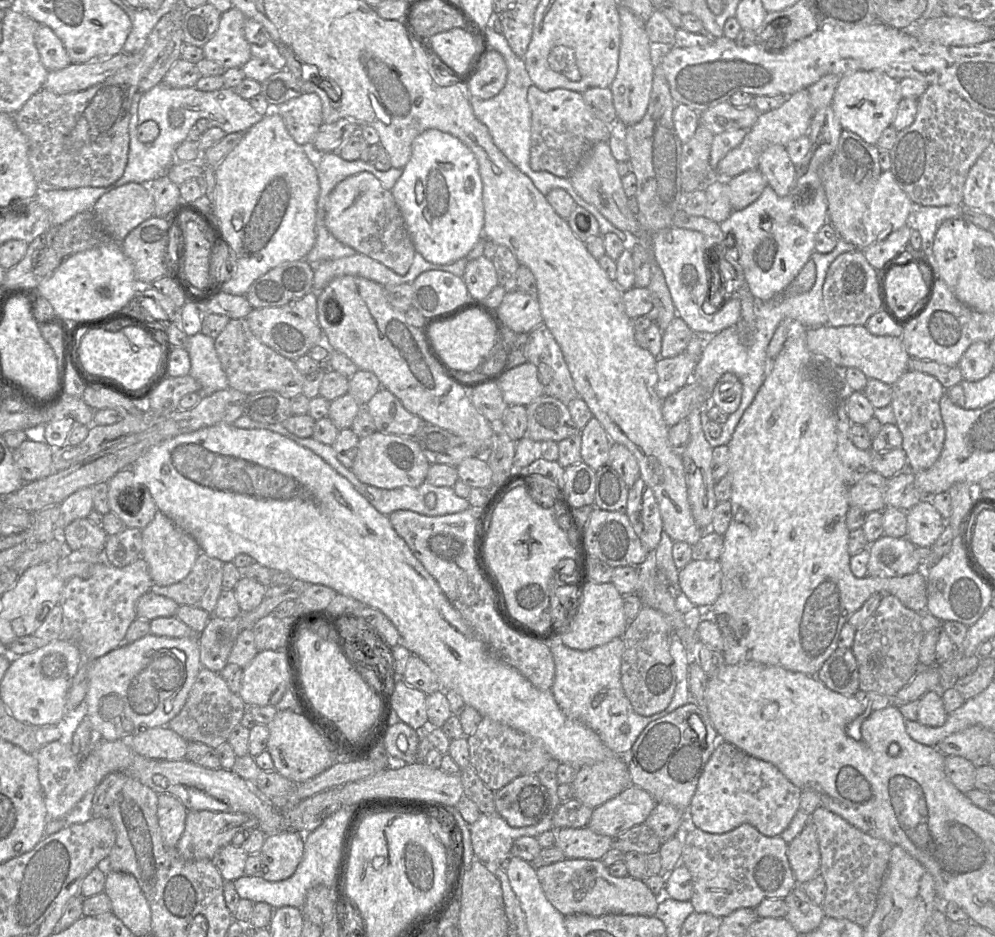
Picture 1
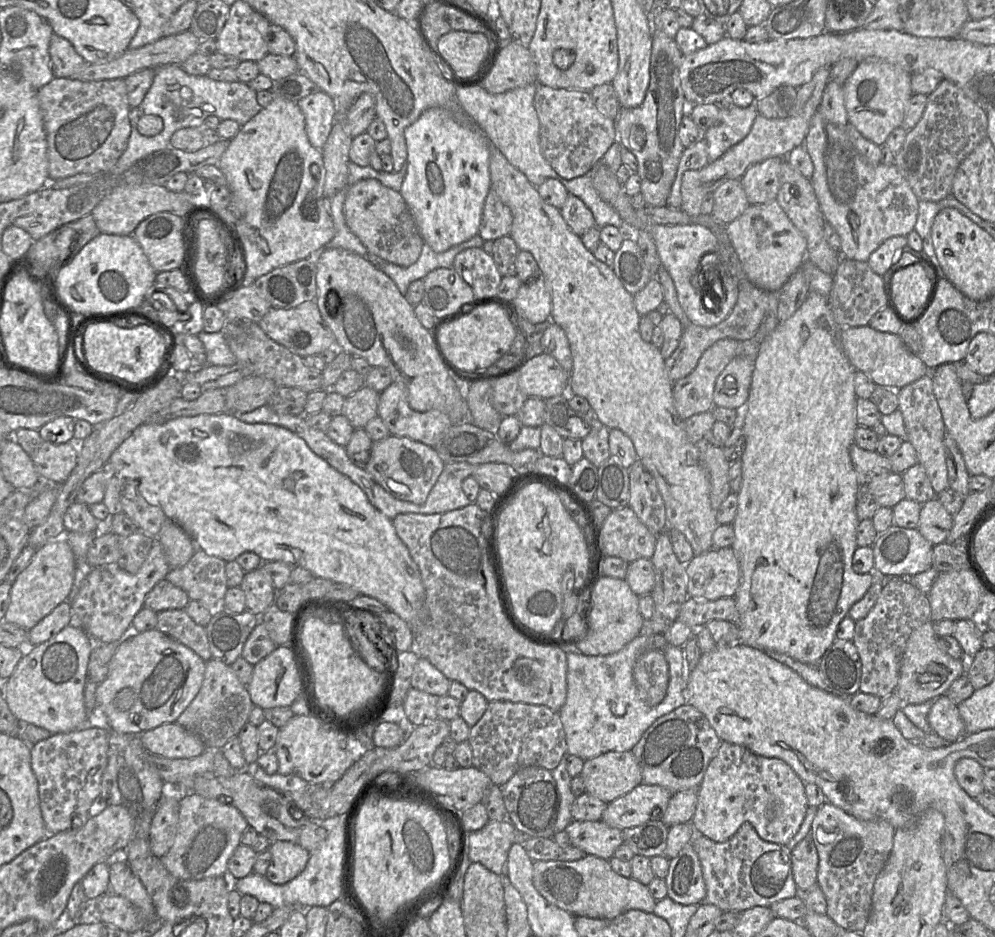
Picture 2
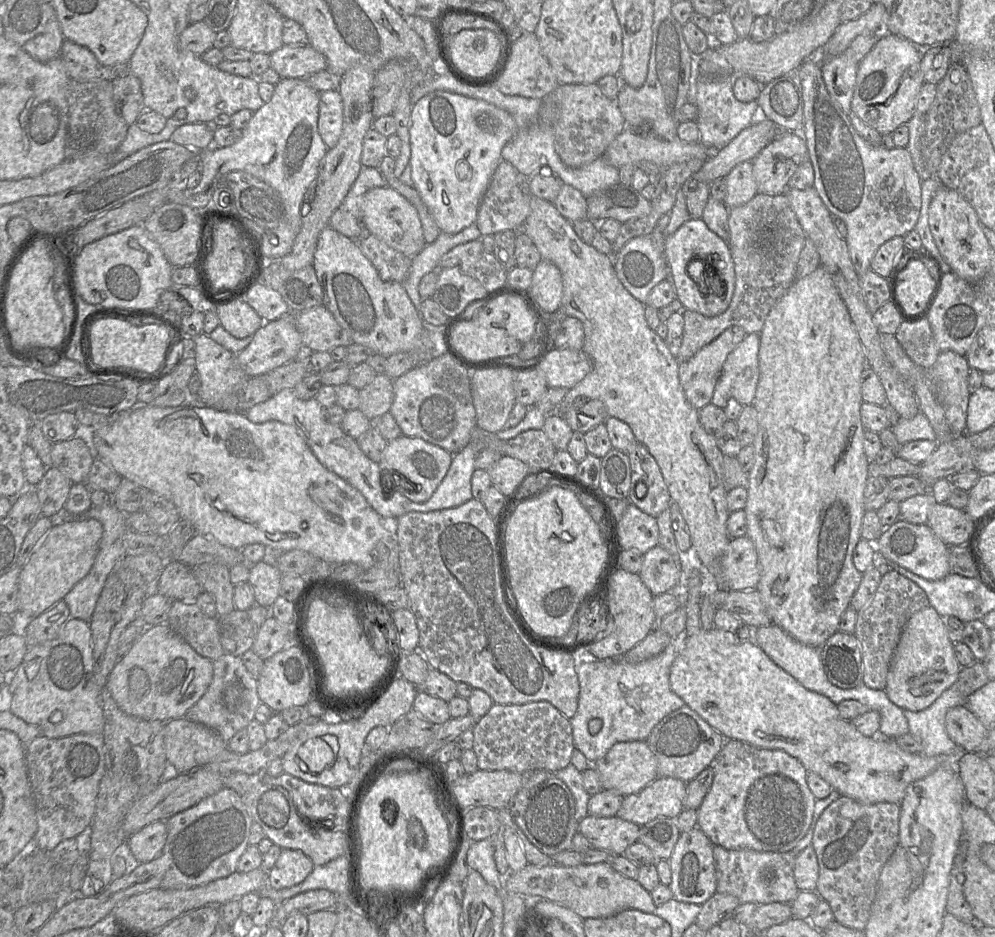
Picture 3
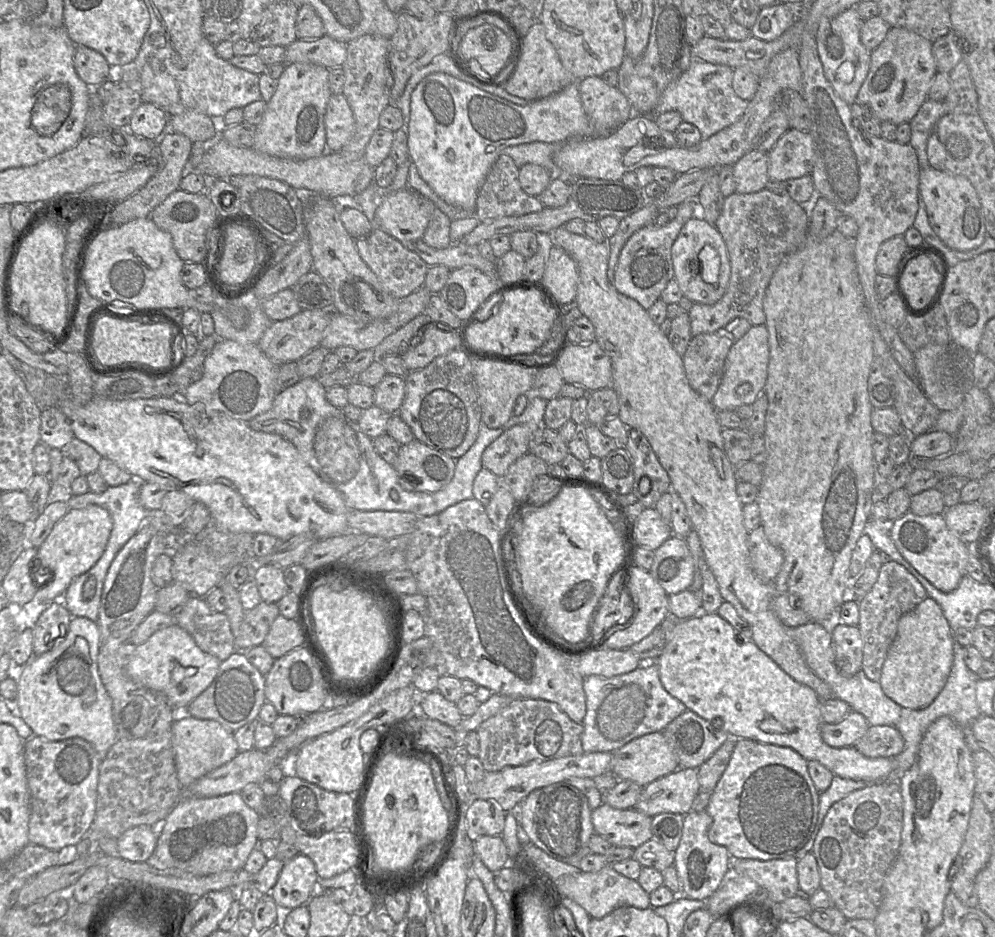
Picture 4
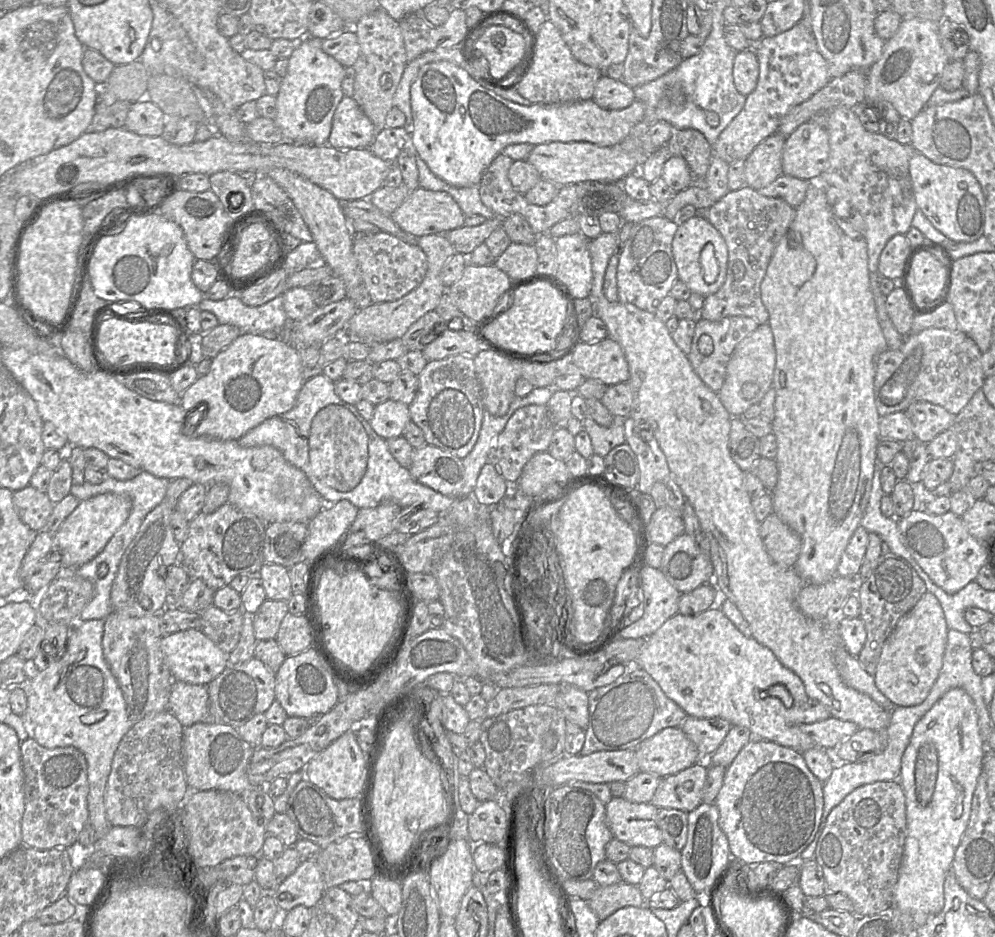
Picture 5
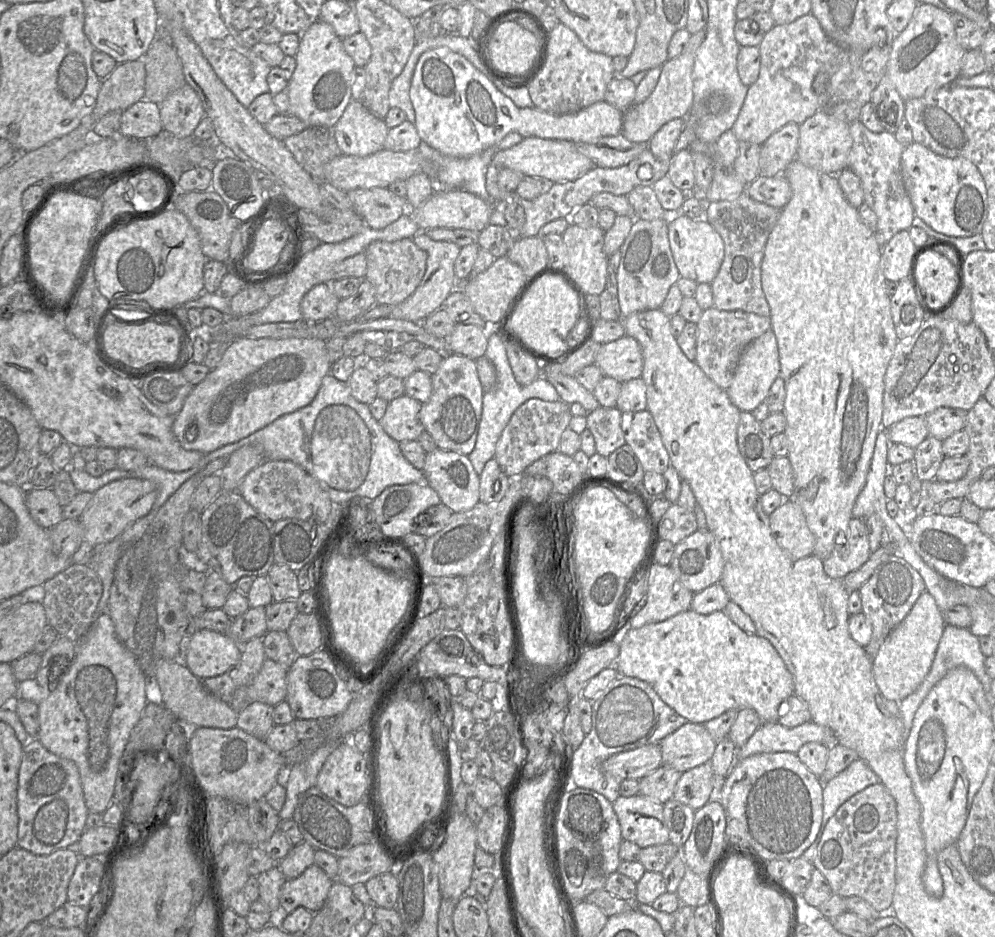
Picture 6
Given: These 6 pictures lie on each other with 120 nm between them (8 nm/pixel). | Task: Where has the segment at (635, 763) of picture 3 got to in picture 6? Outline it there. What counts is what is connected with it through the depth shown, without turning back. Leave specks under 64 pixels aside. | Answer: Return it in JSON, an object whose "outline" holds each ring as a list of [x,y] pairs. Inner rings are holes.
{"outline":[[[687,722],[659,743],[662,766],[681,773],[709,762],[717,743],[703,724]]]}

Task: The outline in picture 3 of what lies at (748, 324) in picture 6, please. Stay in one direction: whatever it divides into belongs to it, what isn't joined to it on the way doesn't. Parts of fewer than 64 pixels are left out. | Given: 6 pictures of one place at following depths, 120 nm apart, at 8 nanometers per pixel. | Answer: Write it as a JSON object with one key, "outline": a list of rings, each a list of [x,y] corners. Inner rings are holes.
{"outline":[[[731,326],[703,346],[690,359],[680,362],[678,377],[687,401],[697,410],[711,403],[714,389],[728,354],[746,337],[740,326]]]}

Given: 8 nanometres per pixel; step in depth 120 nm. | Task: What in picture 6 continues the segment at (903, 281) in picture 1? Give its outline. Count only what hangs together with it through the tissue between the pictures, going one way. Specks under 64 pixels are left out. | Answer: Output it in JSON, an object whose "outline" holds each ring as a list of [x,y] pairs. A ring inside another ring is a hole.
{"outline":[[[934,251],[925,252],[917,258],[913,279],[924,304],[928,307],[942,305],[956,284],[954,267]]]}

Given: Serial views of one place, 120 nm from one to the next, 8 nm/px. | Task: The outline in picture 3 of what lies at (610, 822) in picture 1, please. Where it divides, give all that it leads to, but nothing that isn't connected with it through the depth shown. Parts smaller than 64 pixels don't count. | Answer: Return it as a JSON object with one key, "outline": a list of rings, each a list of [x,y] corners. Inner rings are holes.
{"outline":[[[657,777],[640,791],[625,796],[616,816],[638,826],[657,817],[676,818],[683,810],[686,783],[673,777]]]}

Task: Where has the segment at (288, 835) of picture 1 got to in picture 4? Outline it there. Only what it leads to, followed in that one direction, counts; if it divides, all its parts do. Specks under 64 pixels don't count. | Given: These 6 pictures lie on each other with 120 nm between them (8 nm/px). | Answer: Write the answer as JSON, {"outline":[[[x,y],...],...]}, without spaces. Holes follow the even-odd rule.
{"outline":[[[302,853],[284,863],[269,894],[276,905],[294,909],[306,905],[317,892],[318,875],[313,861]]]}

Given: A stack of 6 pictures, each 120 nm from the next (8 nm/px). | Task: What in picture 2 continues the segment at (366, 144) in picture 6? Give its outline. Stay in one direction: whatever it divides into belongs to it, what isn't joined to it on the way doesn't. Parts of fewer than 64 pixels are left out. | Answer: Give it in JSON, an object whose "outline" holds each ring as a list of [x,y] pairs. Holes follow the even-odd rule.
{"outline":[[[317,91],[297,101],[305,118],[305,129],[312,146],[322,149],[335,121],[335,100]]]}

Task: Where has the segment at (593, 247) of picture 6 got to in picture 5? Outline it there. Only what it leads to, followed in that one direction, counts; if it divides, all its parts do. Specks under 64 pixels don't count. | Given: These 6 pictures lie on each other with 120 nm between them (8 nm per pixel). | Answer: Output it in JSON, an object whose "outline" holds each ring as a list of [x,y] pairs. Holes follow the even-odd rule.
{"outline":[[[580,232],[555,239],[556,271],[549,276],[572,300],[587,298],[591,290],[590,240]]]}

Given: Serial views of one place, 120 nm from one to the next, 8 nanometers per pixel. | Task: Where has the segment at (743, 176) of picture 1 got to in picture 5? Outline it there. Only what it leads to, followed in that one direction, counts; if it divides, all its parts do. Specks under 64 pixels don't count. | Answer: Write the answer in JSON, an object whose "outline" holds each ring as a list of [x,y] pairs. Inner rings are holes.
{"outline":[[[807,121],[785,139],[782,151],[784,175],[817,182],[826,169],[829,157],[829,136],[825,127]]]}

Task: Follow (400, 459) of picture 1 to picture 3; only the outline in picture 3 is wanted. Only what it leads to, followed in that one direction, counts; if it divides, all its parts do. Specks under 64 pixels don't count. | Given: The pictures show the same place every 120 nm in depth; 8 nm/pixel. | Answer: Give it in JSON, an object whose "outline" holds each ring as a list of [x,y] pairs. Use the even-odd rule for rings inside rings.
{"outline":[[[402,435],[399,438],[388,441],[387,447],[378,463],[383,471],[381,482],[388,490],[391,489],[391,484],[385,473],[385,471],[389,470],[393,474],[390,475],[393,489],[398,490],[412,502],[423,503],[429,500],[447,474],[452,459],[453,454],[438,446],[418,437]]]}

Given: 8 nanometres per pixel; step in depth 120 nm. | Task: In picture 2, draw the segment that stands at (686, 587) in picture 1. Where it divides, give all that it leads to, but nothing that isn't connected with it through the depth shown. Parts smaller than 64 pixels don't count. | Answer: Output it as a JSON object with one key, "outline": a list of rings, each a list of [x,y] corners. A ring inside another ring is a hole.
{"outline":[[[731,546],[695,555],[685,566],[688,597],[732,597],[740,584],[740,566]]]}

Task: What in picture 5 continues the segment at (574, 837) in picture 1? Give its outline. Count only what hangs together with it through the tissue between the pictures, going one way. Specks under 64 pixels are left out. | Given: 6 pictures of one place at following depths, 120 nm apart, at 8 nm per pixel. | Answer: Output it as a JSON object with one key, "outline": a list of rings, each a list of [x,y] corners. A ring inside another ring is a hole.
{"outline":[[[612,797],[605,805],[606,825],[613,838],[630,847],[654,849],[663,843],[657,824],[659,808],[651,803],[630,802],[623,797]]]}

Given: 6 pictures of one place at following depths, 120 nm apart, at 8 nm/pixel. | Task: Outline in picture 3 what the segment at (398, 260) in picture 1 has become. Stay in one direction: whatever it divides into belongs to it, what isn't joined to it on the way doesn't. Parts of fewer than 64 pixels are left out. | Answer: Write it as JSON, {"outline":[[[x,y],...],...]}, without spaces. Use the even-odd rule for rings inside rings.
{"outline":[[[374,188],[363,197],[361,224],[364,230],[376,236],[391,248],[414,258],[426,245],[417,209],[394,188]]]}

